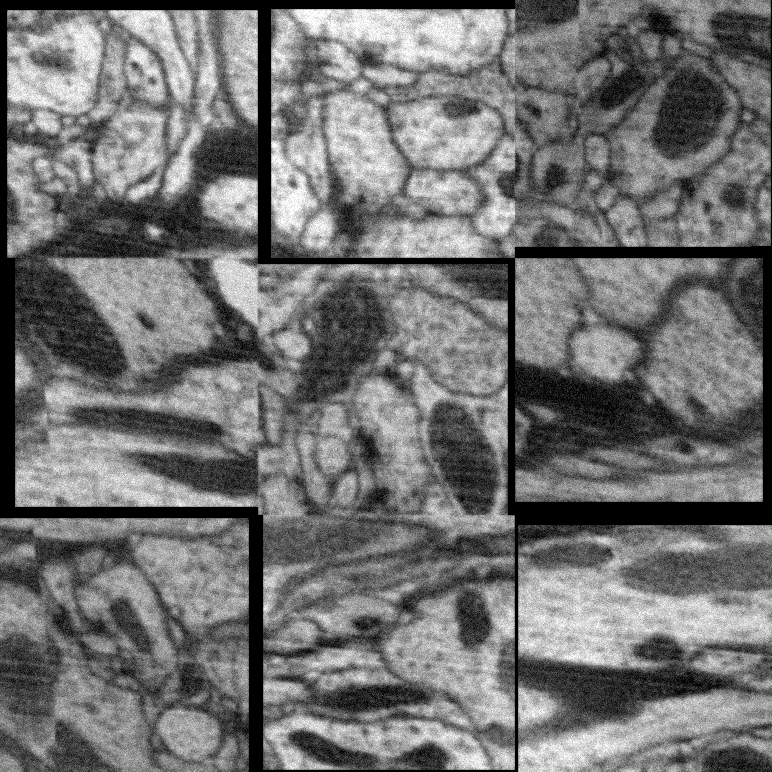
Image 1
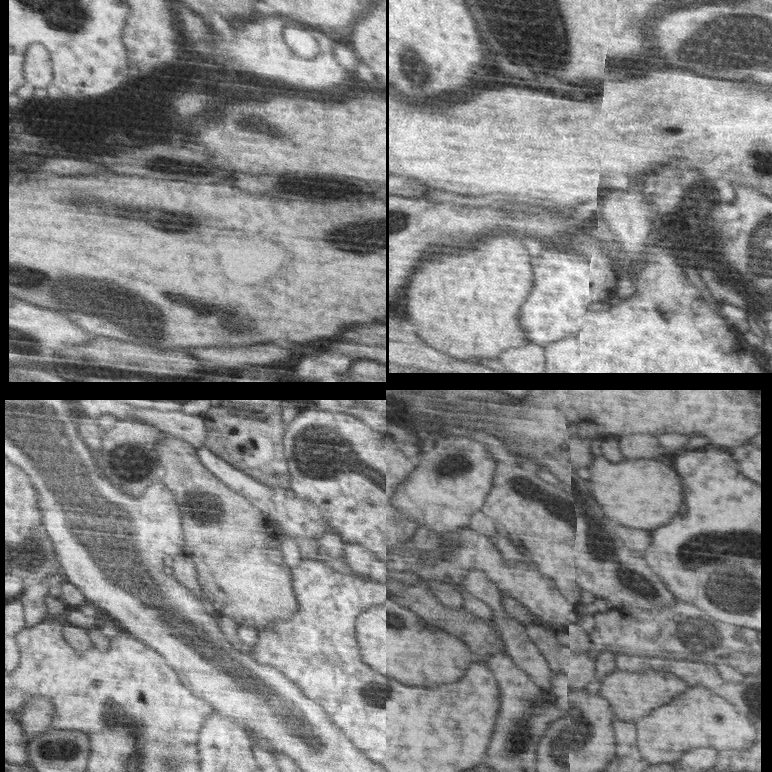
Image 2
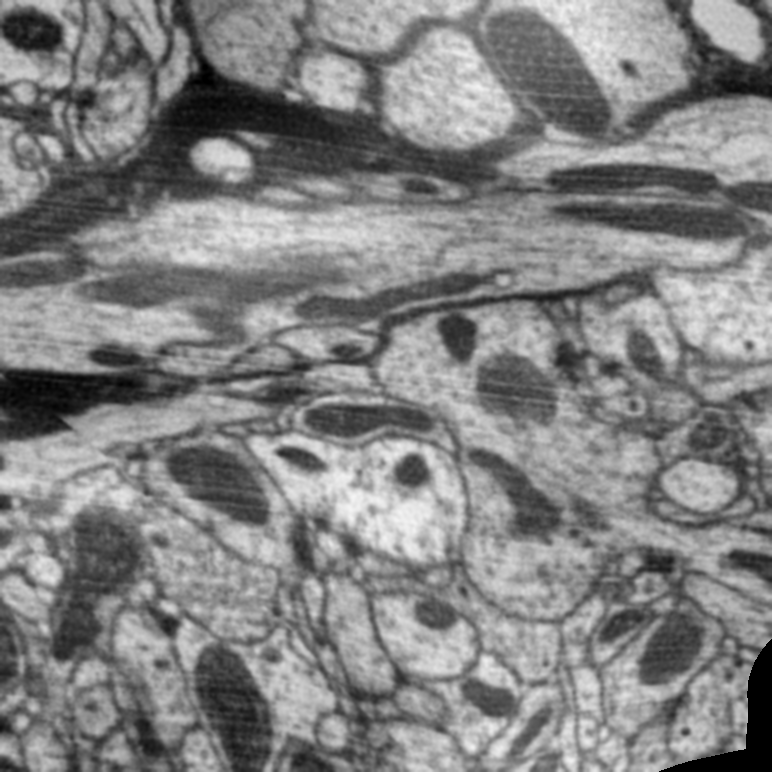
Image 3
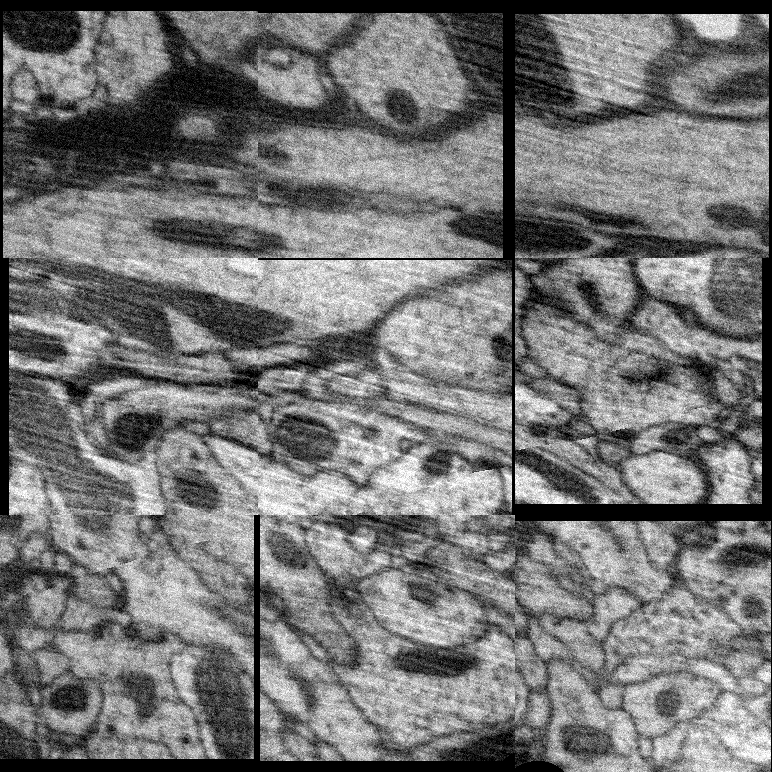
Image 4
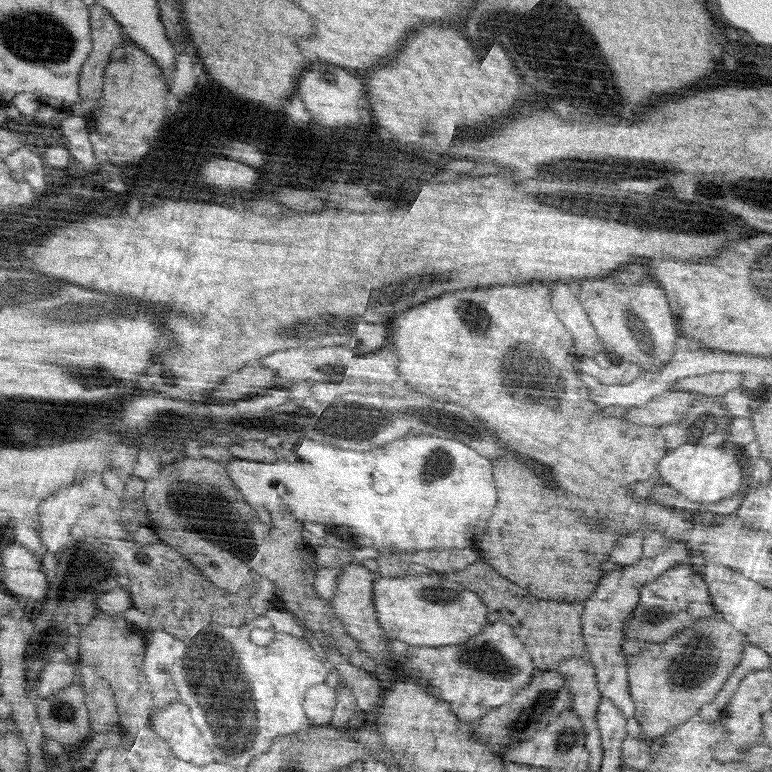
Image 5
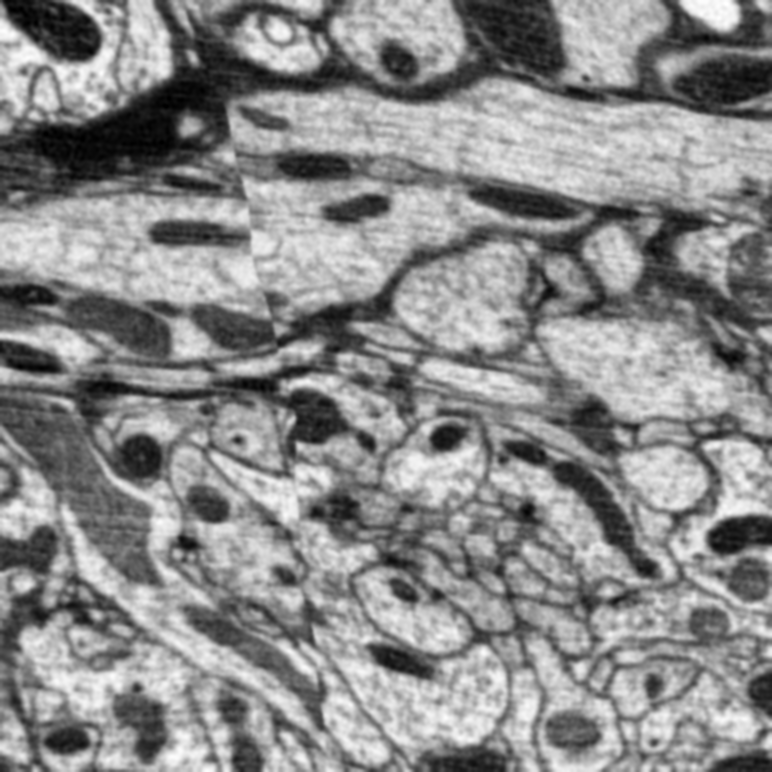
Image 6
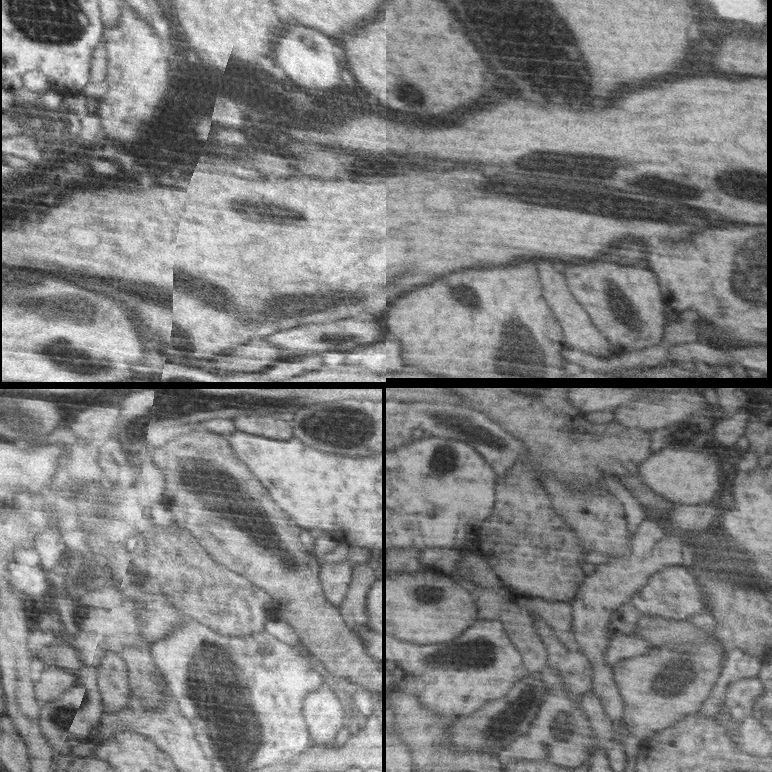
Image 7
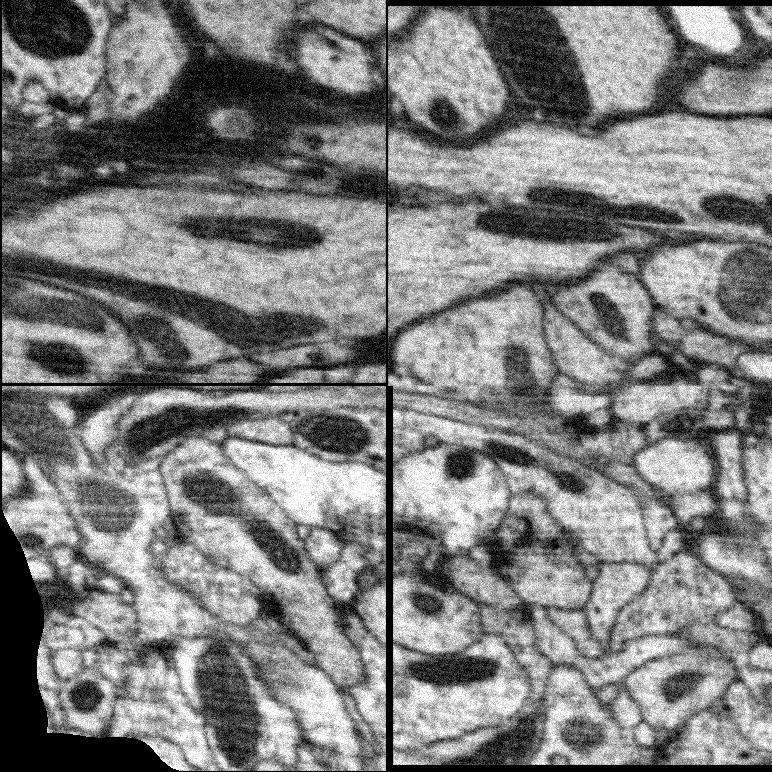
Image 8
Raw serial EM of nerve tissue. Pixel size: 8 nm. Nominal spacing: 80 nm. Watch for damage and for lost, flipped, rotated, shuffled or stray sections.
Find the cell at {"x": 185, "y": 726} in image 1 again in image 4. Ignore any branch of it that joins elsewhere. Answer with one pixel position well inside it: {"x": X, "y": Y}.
{"x": 666, "y": 482}

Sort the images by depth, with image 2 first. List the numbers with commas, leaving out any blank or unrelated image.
2, 6, 4, 8, 7, 5, 3, 1

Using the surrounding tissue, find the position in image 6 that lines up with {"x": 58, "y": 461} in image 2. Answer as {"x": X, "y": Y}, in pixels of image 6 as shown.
{"x": 69, "y": 459}

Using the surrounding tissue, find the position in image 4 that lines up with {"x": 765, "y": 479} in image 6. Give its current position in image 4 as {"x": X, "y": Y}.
{"x": 751, "y": 486}

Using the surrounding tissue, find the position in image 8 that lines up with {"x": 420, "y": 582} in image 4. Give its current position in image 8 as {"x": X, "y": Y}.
{"x": 421, "y": 591}

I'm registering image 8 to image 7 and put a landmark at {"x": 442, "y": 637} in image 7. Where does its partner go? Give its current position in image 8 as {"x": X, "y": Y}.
{"x": 446, "y": 649}

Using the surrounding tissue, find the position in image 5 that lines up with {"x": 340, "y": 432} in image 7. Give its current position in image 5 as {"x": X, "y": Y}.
{"x": 341, "y": 427}

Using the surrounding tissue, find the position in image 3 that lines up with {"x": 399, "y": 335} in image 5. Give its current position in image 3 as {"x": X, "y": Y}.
{"x": 383, "y": 344}

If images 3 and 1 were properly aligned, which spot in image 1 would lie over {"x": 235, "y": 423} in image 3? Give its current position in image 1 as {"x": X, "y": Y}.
{"x": 763, "y": 721}

